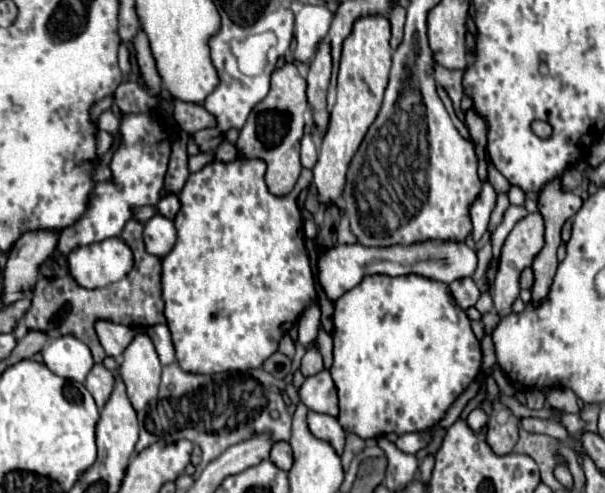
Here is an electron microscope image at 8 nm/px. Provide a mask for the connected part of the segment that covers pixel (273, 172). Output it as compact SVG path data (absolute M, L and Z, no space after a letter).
M286 64L284 68L278 68L272 72L272 84L270 84L268 96L254 106L250 120L240 130L240 136L236 142L238 154L244 158L262 158L268 164L266 184L268 184L268 190L276 196L288 194L300 176L300 170L302 170L300 140L304 134L302 130L304 130L306 108L308 108L306 80L294 64Z

